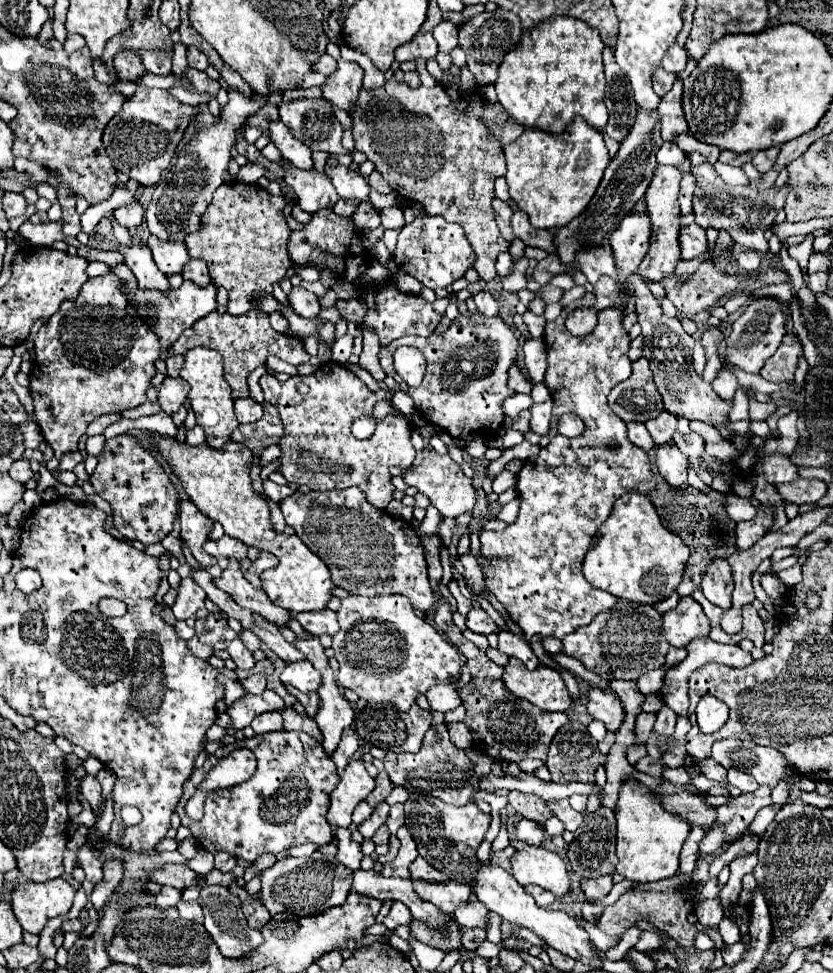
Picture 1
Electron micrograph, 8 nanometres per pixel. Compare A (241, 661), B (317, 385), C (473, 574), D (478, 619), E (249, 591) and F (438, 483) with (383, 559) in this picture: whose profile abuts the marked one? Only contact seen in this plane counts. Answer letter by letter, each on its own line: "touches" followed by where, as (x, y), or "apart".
A: apart
B: touches (359, 489)
C: apart
D: apart
E: apart
F: apart

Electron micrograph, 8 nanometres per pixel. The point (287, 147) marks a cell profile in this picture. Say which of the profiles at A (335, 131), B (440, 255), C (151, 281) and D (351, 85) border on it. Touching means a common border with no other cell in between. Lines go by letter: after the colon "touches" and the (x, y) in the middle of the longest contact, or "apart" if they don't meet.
A: touches (294, 135)
B: apart
C: apart
D: apart

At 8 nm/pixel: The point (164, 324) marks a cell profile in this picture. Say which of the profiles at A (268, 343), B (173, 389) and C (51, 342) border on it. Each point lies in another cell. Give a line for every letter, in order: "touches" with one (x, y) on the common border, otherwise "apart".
A: touches (190, 327)
B: apart
C: touches (139, 316)

